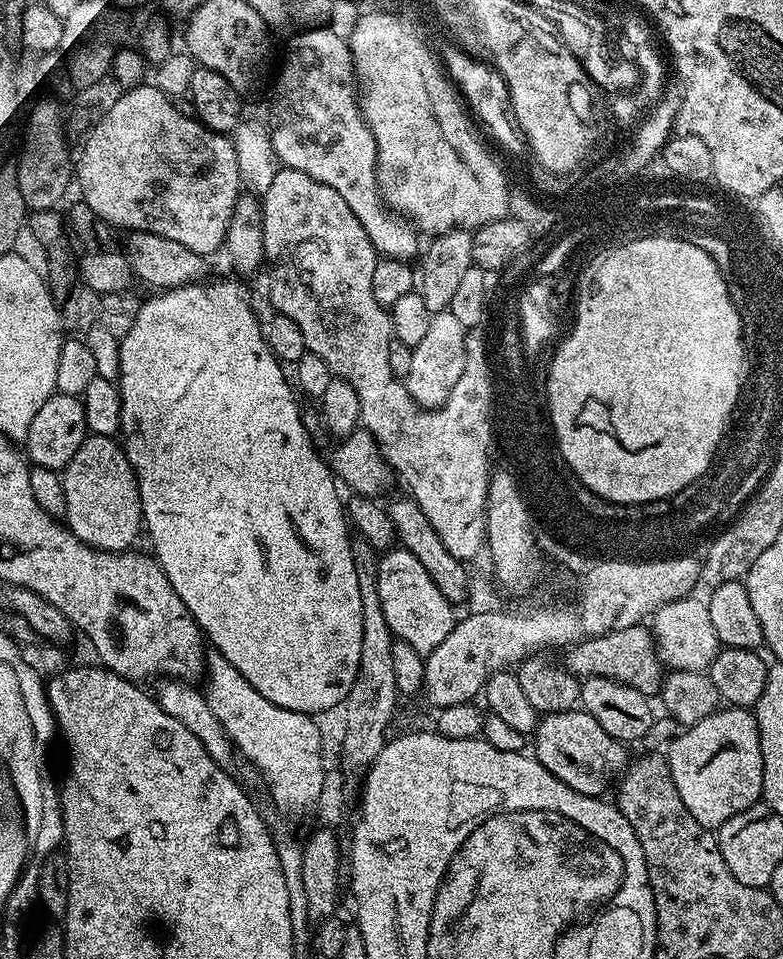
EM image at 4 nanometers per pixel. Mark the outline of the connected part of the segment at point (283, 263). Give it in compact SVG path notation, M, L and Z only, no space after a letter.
M281 167L274 174L274 182L270 182L270 186L266 186L266 190L262 194L260 221L262 222L262 234L264 235L264 259L266 269L268 268L268 296L272 299L273 304L271 307L275 311L286 314L286 318L291 318L292 321L298 322L298 330L302 330L302 338L306 342L308 351L318 354L318 358L322 358L322 362L326 362L326 366L332 368L332 374L335 379L345 380L350 386L354 386L354 394L358 394L358 402L360 403L360 424L363 431L369 432L374 437L381 454L384 455L384 459L388 462L389 469L395 475L397 472L404 479L404 484L408 487L405 489L415 498L418 506L422 506L422 514L426 514L426 518L430 518L430 526L434 526L434 530L438 530L438 538L442 538L442 546L446 546L446 550L450 550L450 554L454 554L454 558L471 562L479 552L483 553L486 548L488 521L490 519L490 477L494 471L494 460L487 454L488 372L483 367L480 347L471 338L465 342L466 366L462 370L462 378L458 378L458 383L450 390L446 402L440 405L439 408L421 408L408 393L407 383L390 370L390 342L394 338L392 334L392 317L389 309L378 306L378 302L374 298L373 289L374 266L378 259L378 253L375 246L370 242L370 234L366 234L366 230L362 230L362 222L358 222L354 210L350 210L350 206L346 206L342 194L338 194L338 190L330 190L330 186L322 186L322 182L314 182L314 178L310 178L310 174L302 174L302 170Z

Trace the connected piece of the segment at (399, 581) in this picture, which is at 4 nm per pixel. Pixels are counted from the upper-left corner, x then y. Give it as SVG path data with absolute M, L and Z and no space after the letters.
M393 546L379 557L378 566L378 598L382 598L382 614L386 614L386 622L390 626L393 637L410 642L414 650L427 654L439 646L450 634L456 624L457 613L454 606L446 598L442 598L442 590L434 586L430 574L422 567L422 562L414 558L405 548Z

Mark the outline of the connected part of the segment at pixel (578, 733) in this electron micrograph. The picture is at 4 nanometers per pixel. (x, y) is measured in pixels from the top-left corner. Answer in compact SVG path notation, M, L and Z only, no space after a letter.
M583 710L547 713L537 723L534 739L536 761L578 794L603 797L608 784L615 785L630 763L630 755L624 749L627 747L621 741L610 738L610 734L606 734L602 726L598 726L598 722L594 722L594 718Z

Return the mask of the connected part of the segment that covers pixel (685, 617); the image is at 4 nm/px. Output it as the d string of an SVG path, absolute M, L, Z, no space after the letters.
M692 599L670 600L656 609L650 617L650 631L656 639L656 652L660 656L660 663L677 672L707 672L722 647L718 633L710 623L707 603L703 599Z

